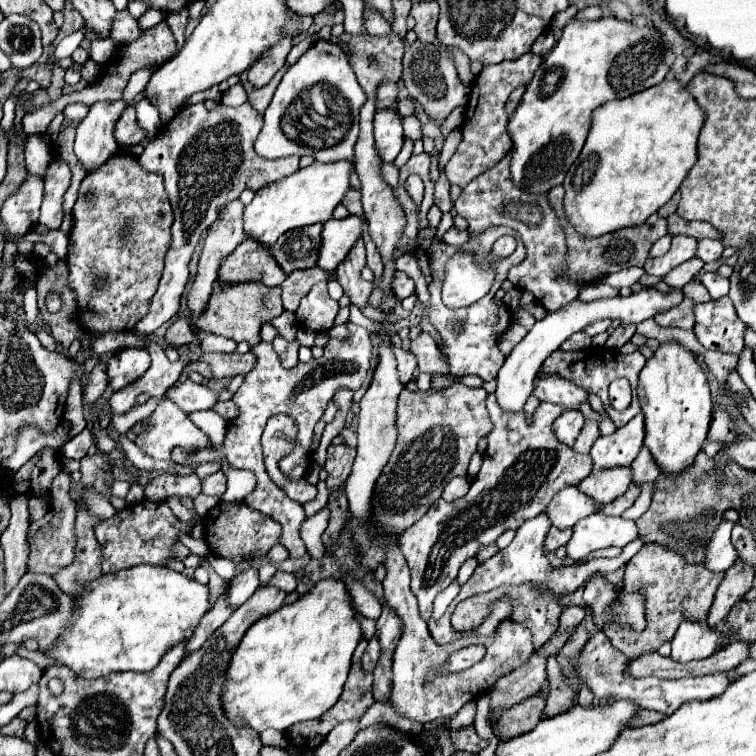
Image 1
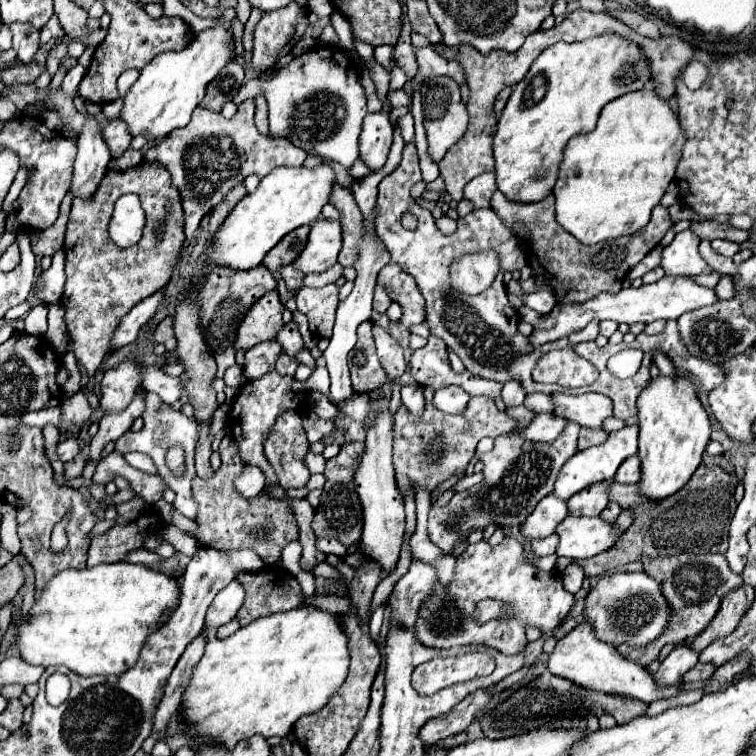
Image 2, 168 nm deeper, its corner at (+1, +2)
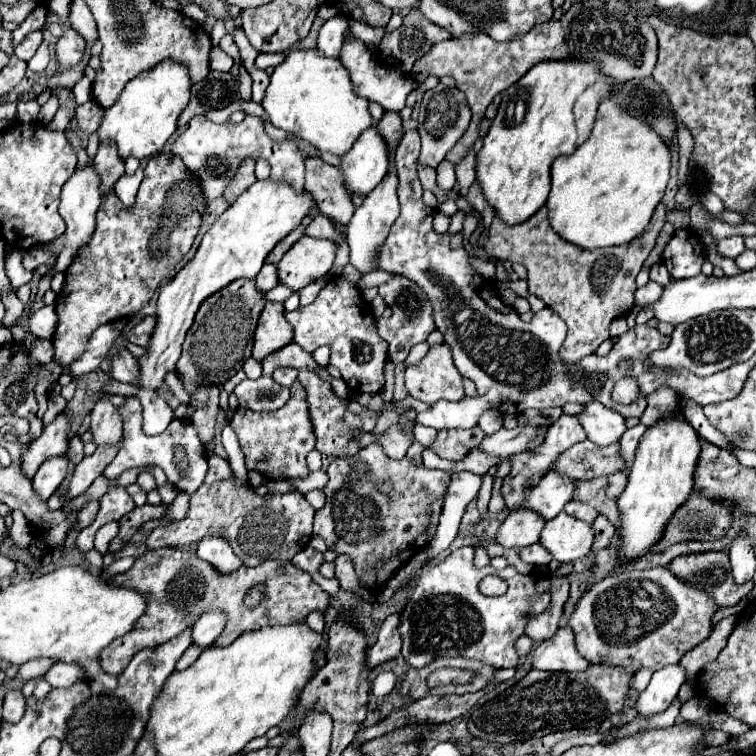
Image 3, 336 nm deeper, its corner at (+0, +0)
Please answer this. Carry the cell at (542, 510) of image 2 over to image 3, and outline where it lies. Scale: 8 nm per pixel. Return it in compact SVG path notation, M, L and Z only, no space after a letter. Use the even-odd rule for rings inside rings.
M514 511L496 531L496 543L502 547L526 547L538 543L544 519L534 511Z

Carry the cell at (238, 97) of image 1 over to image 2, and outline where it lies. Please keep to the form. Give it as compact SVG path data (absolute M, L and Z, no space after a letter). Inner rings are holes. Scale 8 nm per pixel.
M319 45L309 53L295 57L289 65L281 67L269 83L252 79L233 97L236 105L263 93L267 99L269 135L273 139L287 139L307 153L317 153L327 161L341 163L351 169L359 157L361 123L367 115L365 91L359 83L351 59L335 45Z

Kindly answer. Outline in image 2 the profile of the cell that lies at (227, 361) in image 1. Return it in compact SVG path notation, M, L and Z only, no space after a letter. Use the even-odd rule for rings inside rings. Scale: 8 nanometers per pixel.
M265 341L249 349L245 353L245 363L243 363L245 377L259 379L263 373L273 371L279 353L281 353L281 345L277 341Z

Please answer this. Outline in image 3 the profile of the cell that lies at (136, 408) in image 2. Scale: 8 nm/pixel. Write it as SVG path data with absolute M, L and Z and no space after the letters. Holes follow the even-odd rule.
M120 443L116 447L98 447L94 451L94 455L84 457L76 465L76 469L74 469L72 481L70 481L68 489L66 489L66 497L74 499L74 497L82 495L92 485L92 481L102 475L102 471L106 469L106 465L116 457L118 449L120 449Z

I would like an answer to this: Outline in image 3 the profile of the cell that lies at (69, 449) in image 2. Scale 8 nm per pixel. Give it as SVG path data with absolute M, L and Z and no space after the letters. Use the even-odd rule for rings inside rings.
M56 457L48 459L48 463L40 465L36 477L32 479L32 489L34 493L42 499L48 501L50 495L58 489L58 485L64 481L68 471L68 459L66 457Z

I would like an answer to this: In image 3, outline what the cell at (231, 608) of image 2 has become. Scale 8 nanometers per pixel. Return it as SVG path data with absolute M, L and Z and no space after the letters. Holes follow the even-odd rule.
M204 613L192 627L192 643L198 647L210 647L220 635L220 629L224 629L224 613Z

